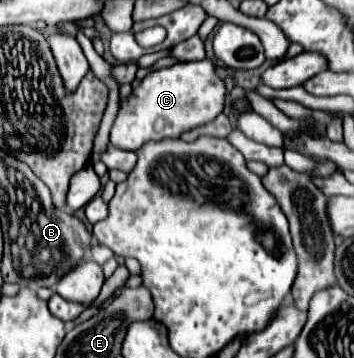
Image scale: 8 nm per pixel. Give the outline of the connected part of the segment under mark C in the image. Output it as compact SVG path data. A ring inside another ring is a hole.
M209 59L175 63L171 67L149 73L129 99L121 105L111 129L111 143L125 151L137 151L149 141L177 139L181 133L211 123L225 109L225 81L217 73L217 65Z

